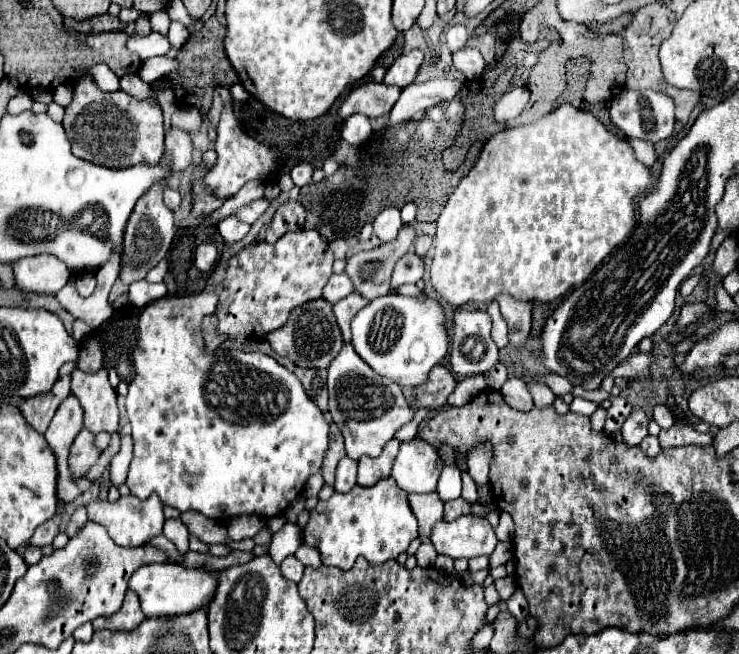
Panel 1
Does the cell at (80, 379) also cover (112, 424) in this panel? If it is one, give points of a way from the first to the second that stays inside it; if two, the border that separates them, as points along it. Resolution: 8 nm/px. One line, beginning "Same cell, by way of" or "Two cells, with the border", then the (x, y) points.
Same cell, by way of (81, 391)

